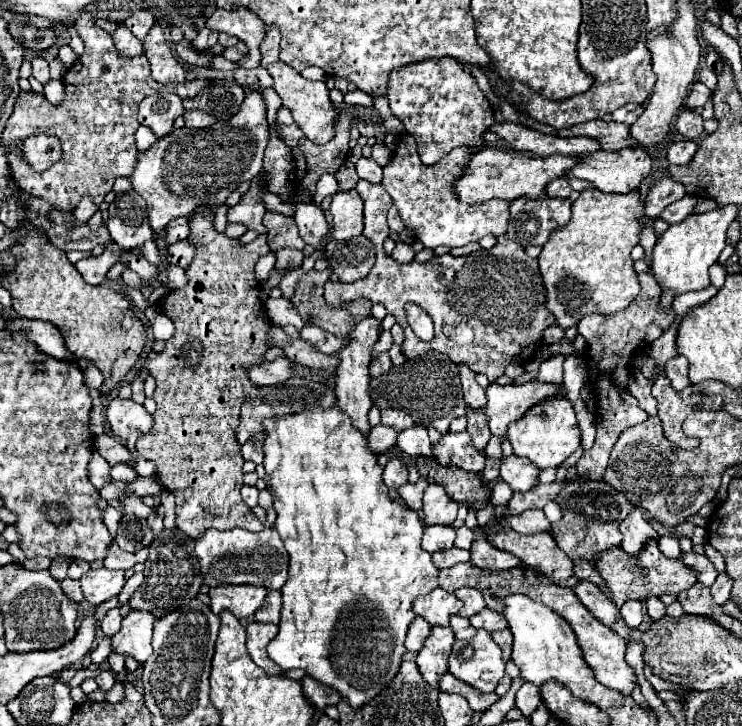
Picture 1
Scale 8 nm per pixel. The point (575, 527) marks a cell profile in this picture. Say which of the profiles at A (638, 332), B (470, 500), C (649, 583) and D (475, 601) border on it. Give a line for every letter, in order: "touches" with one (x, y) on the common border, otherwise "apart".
A: touches (589, 480)
B: apart
C: touches (604, 551)
D: apart

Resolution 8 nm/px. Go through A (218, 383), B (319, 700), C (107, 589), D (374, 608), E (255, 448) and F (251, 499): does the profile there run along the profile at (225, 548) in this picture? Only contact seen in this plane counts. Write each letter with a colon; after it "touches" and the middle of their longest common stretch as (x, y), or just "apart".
A: touches (229, 529)
B: apart
C: apart
D: touches (287, 554)
E: apart
F: apart

